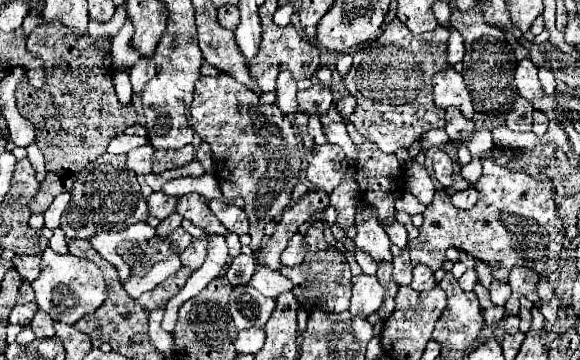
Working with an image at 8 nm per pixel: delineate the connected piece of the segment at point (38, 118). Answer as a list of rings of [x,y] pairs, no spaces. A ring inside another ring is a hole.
[[[50,23],[42,27],[42,31],[34,29],[28,35],[26,49],[34,57],[40,57],[44,61],[44,73],[46,73],[46,83],[42,89],[34,89],[26,79],[16,89],[18,111],[22,113],[22,117],[26,117],[36,127],[36,145],[46,155],[46,177],[28,205],[28,211],[34,215],[34,213],[44,213],[56,195],[72,189],[72,183],[76,181],[78,173],[90,161],[94,161],[106,151],[110,139],[124,133],[126,127],[136,123],[136,111],[132,105],[122,105],[116,97],[114,83],[112,83],[114,71],[112,71],[110,43],[94,43],[94,39],[90,39],[88,33],[82,35],[82,39],[78,41],[74,39],[74,35],[66,35],[66,31],[58,27],[58,23]]]

